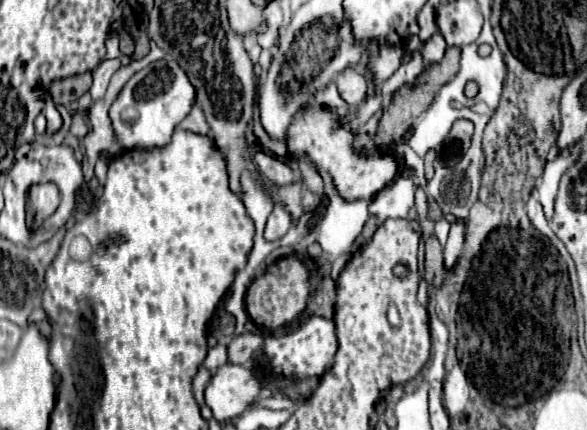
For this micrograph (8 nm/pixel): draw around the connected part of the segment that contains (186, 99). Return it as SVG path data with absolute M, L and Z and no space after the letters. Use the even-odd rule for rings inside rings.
M174 59L150 63L124 85L118 99L110 107L110 119L118 143L126 149L168 145L172 139L172 131L190 113L194 99L196 91L188 75L184 75L182 67Z

